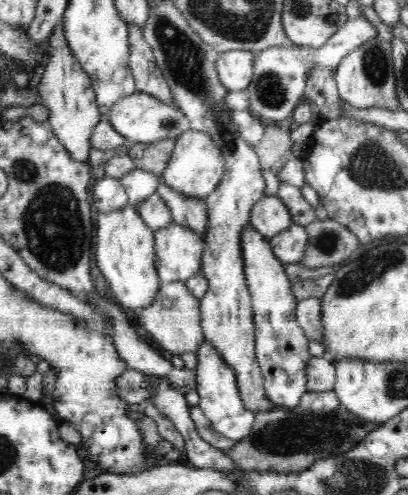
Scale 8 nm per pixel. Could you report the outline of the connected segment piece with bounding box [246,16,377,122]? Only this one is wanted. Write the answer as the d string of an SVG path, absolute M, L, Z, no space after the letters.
M366 17L348 19L322 46L318 48L298 46L271 46L254 57L253 79L247 88L250 111L264 122L280 122L293 114L302 100L309 74L321 66L334 70L352 50L377 36L376 28Z

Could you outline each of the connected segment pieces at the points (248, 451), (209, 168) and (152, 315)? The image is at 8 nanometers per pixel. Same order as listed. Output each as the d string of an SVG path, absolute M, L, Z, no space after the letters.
M278 408L274 411L255 414L255 424L249 434L236 441L234 448L222 450L224 455L245 472L277 472L278 474L294 474L308 470L317 460L332 458L348 452L358 442L366 438L366 434L379 428L378 422L366 422L362 418L354 418L355 414L344 409L348 418L340 418L336 412L324 412L323 409Z
M190 129L176 137L173 154L160 178L180 195L204 199L218 187L224 175L225 161L217 144L207 134Z
M177 281L162 283L154 302L146 308L134 309L134 312L138 314L140 324L152 336L152 340L173 355L181 355L196 352L204 342L200 306L201 299L191 294L184 281Z

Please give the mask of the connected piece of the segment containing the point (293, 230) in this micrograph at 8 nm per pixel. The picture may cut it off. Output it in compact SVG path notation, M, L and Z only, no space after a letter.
M293 224L270 239L272 252L282 261L282 264L300 262L304 256L308 233L304 226Z

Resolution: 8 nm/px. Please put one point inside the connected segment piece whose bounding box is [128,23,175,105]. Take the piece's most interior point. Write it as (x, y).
(148, 79)

